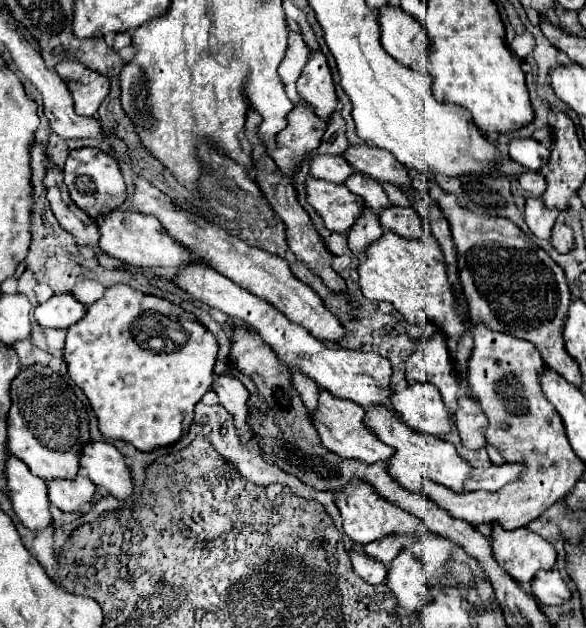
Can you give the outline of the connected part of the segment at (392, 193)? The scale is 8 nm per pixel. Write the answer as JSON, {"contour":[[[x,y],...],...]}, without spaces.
{"contour":[[[381,182],[381,188],[385,188],[385,190],[387,190],[387,198],[391,200],[391,204],[395,204],[395,206],[409,206],[409,202],[405,200],[407,196],[405,196],[405,194],[401,194],[393,184]]]}

